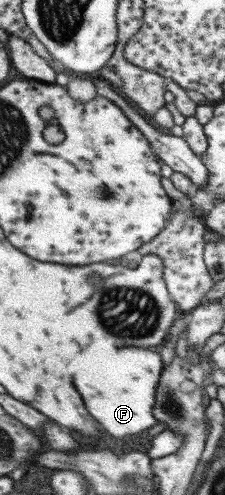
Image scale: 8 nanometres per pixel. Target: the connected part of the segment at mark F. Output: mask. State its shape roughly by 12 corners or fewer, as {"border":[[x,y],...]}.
{"border":[[116,348],[90,356],[76,380],[86,410],[110,436],[156,424],[162,362]]}

